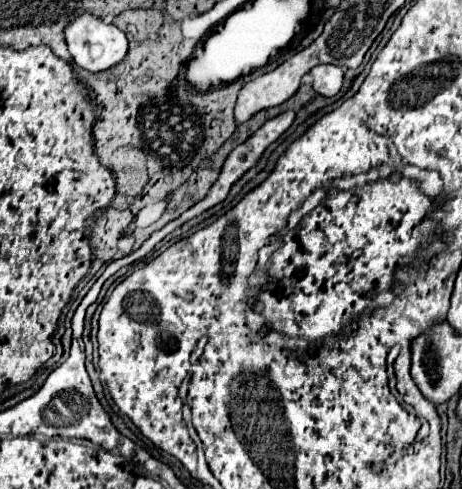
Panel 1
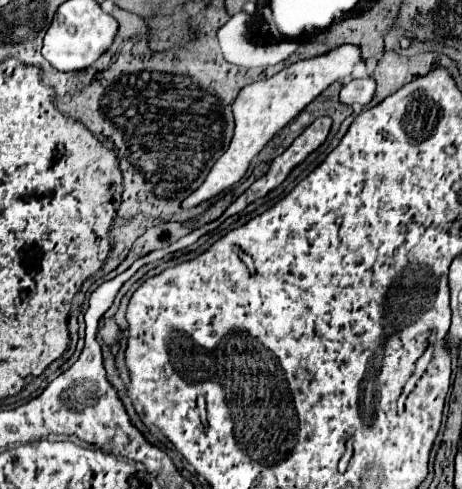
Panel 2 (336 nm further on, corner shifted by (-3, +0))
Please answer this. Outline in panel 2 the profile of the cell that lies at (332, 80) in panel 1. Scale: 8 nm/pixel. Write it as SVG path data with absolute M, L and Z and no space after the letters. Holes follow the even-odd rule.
M372 78L352 80L352 82L344 84L344 88L340 90L340 102L350 104L350 106L352 104L366 106L374 98L374 90L376 90L376 82Z

